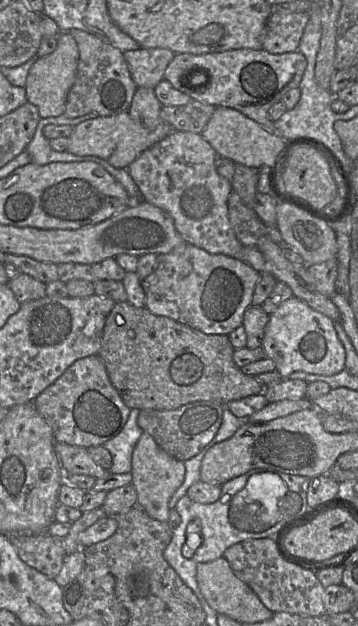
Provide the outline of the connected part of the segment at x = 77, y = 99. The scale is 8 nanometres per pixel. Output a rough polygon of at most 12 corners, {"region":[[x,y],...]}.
{"region":[[80,29],[64,114],[128,112],[137,85],[123,52]]}

